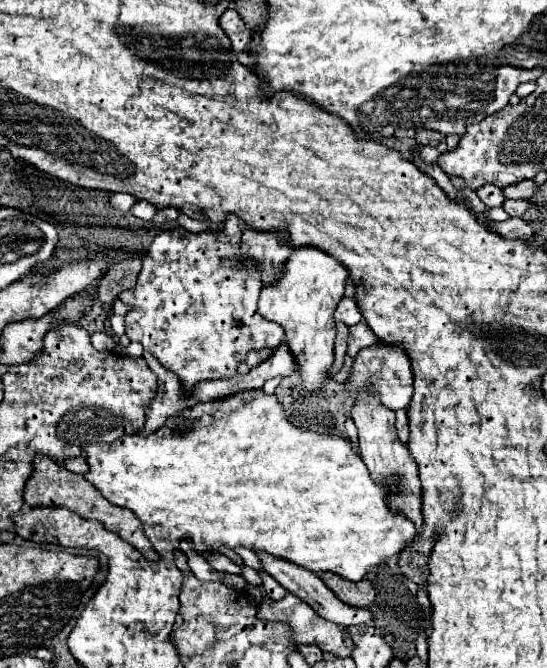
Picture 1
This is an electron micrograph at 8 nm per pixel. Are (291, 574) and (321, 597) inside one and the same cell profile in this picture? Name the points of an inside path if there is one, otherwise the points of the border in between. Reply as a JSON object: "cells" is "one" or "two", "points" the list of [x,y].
{"cells":"one","points":[[310,591],[320,597]]}

